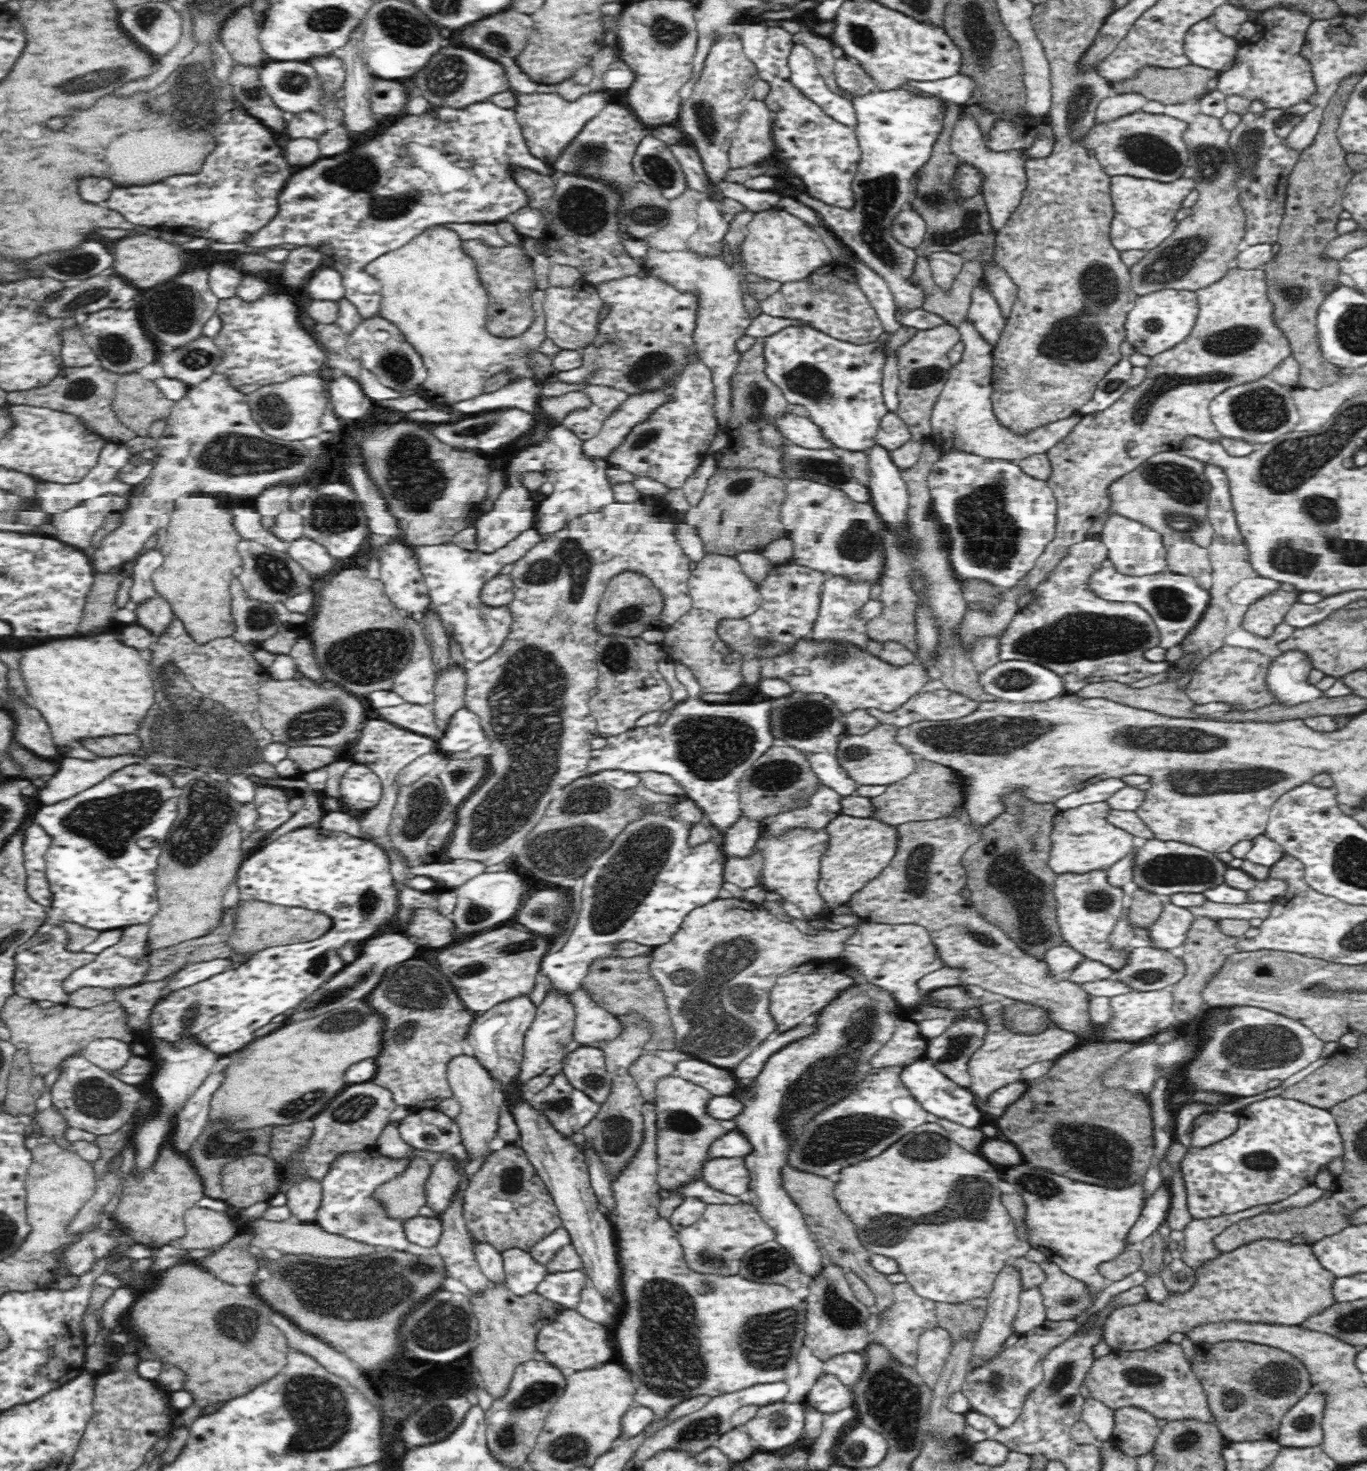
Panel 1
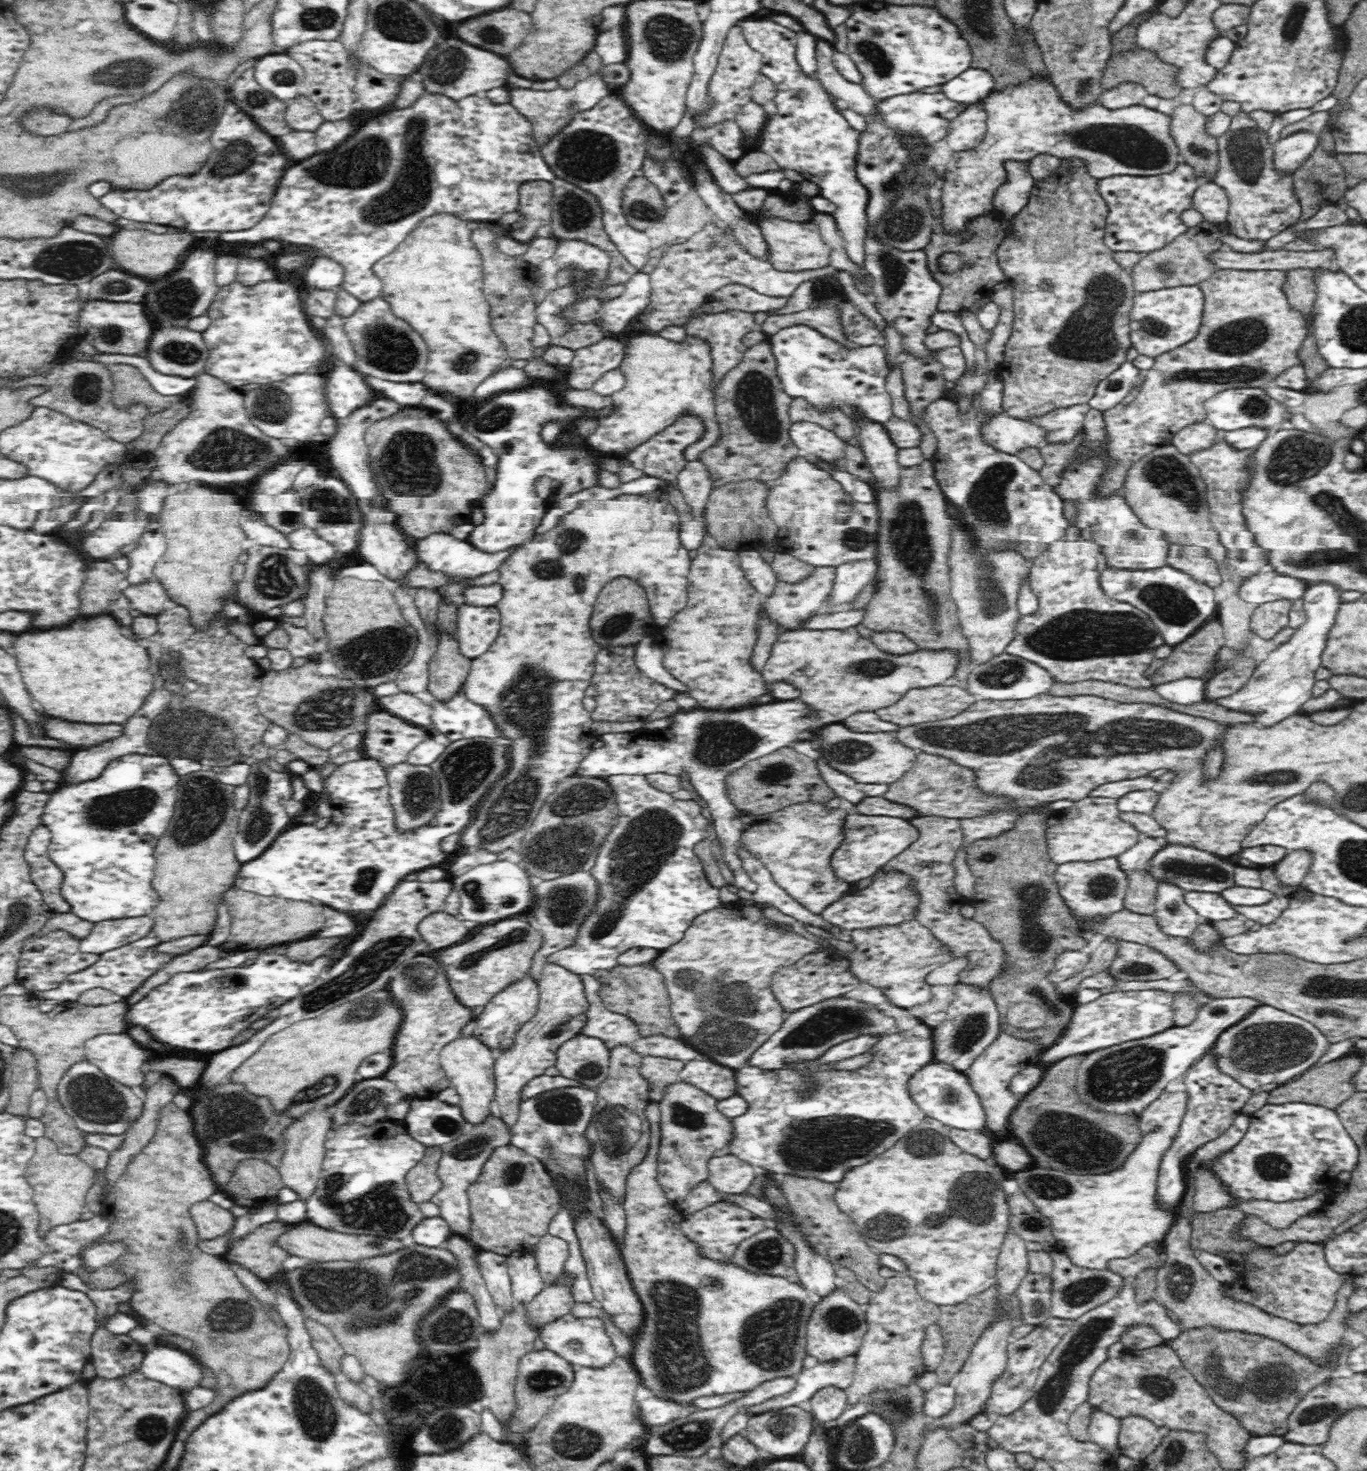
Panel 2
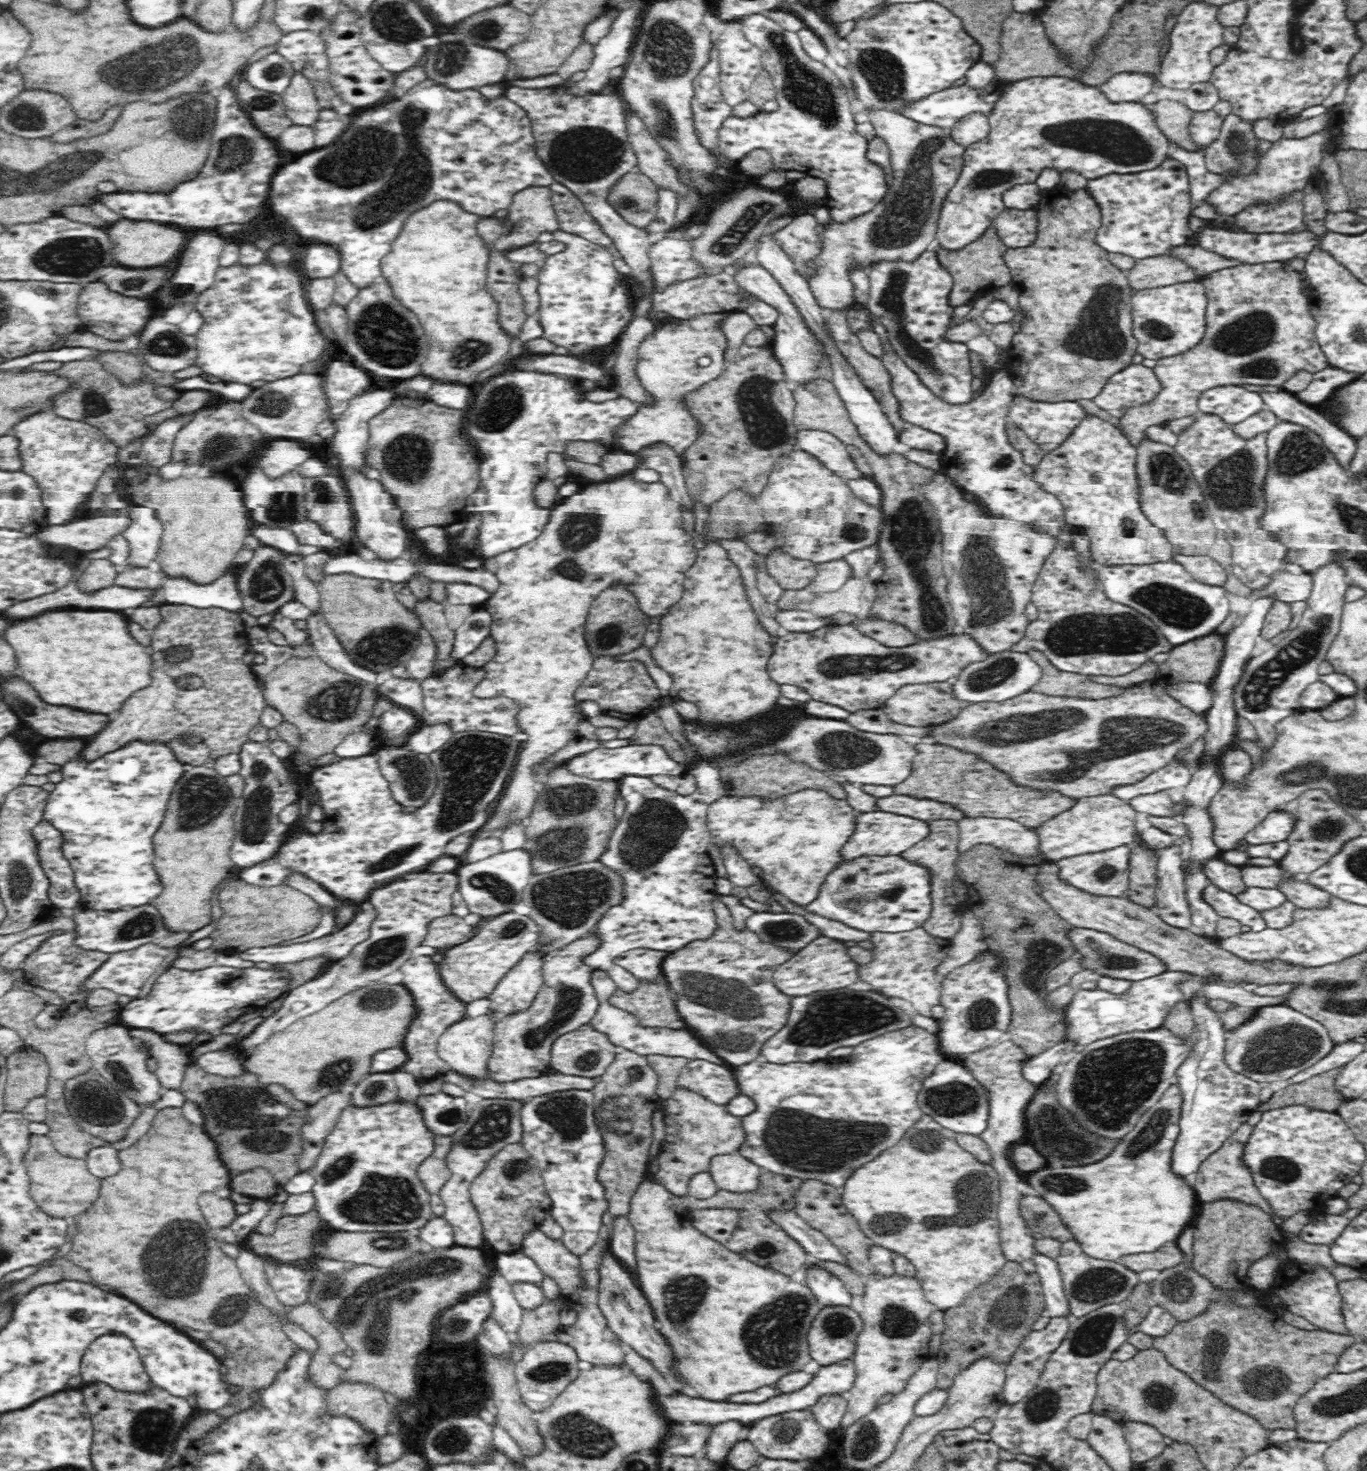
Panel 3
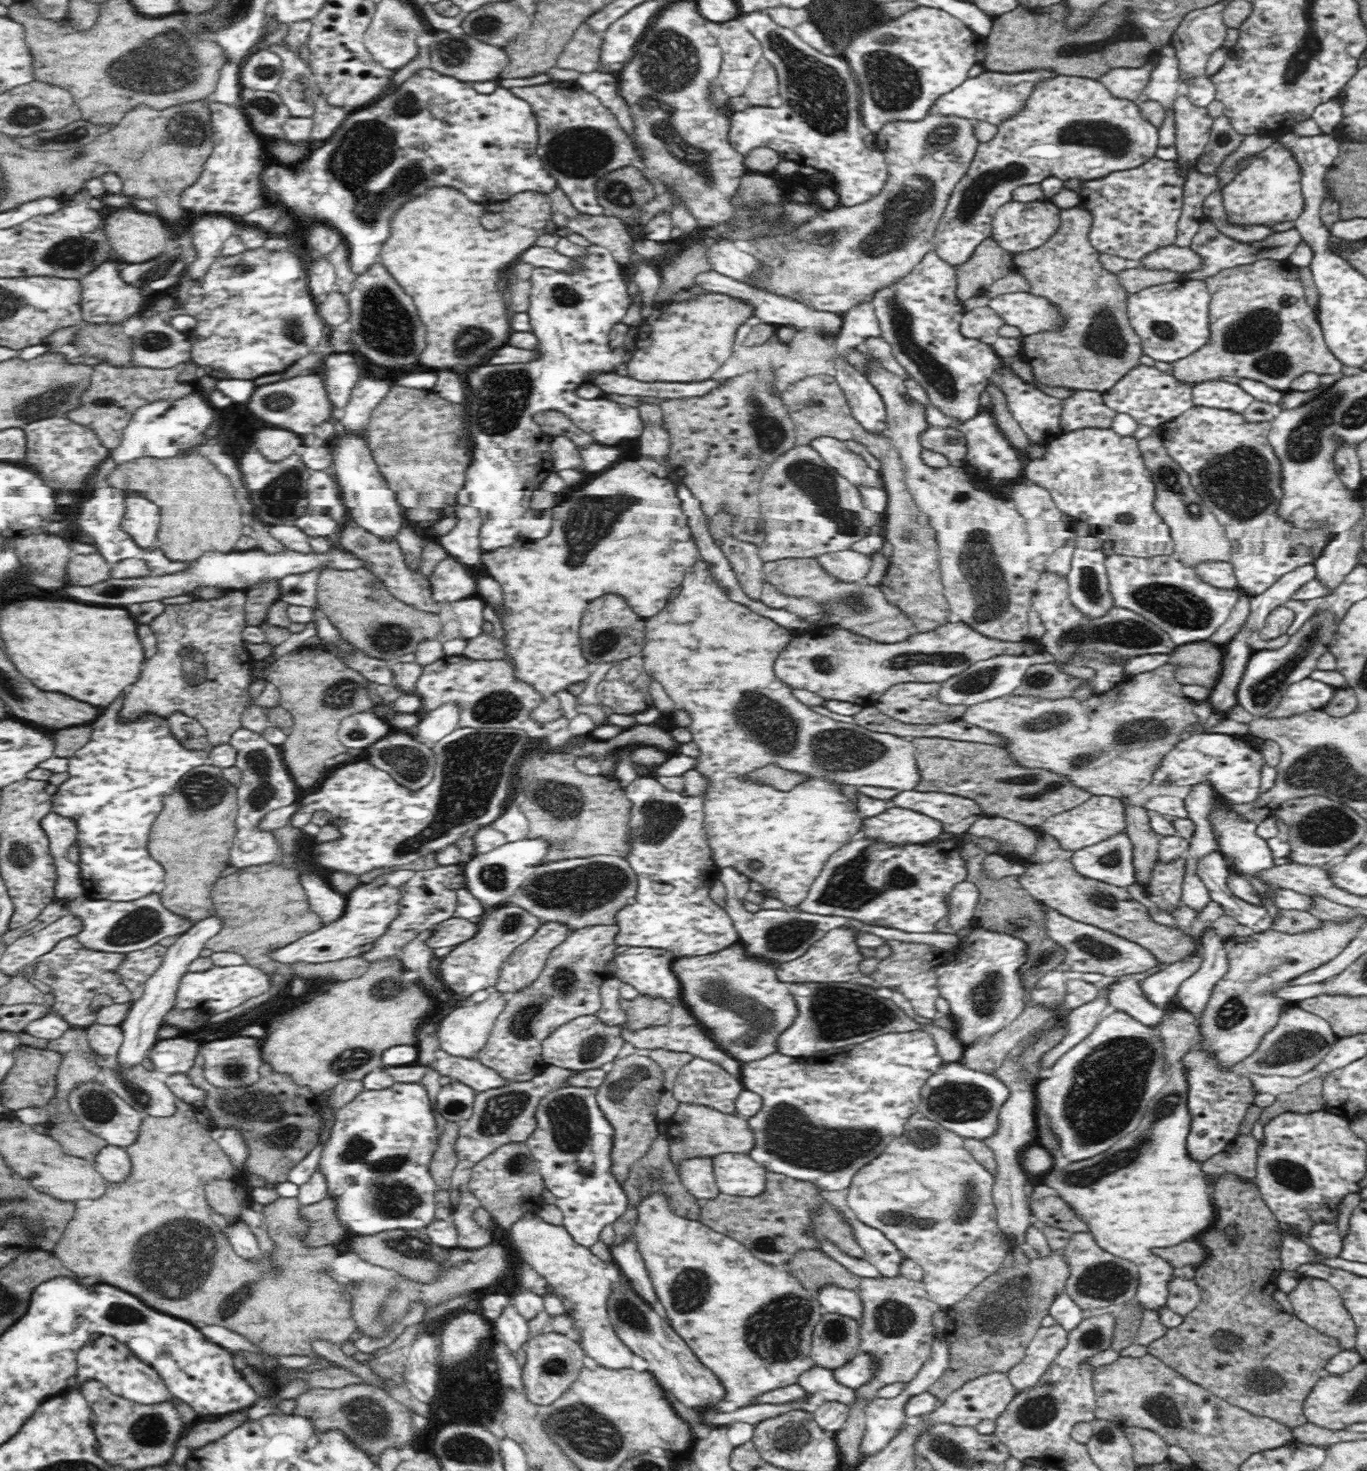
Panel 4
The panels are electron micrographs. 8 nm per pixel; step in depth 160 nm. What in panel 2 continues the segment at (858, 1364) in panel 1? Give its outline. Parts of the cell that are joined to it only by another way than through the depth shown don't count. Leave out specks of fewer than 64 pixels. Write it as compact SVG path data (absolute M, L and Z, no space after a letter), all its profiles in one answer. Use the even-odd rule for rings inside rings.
M850 1355L837 1361L820 1363L812 1369L804 1369L796 1376L797 1385L786 1394L774 1396L770 1400L764 1400L760 1404L740 1406L738 1413L748 1413L750 1416L758 1415L762 1411L780 1410L791 1406L798 1406L800 1402L810 1400L822 1387L838 1387L846 1390L853 1384L857 1363L854 1355Z

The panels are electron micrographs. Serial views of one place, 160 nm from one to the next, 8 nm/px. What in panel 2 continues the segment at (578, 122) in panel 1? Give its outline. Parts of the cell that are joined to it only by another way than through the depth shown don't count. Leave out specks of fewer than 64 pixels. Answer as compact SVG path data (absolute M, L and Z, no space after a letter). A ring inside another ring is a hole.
M600 70L592 76L590 74L586 79L576 82L571 87L559 86L550 91L526 90L526 88L510 90L511 103L514 104L520 114L526 116L532 123L534 139L539 146L546 143L549 137L556 135L566 125L566 122L570 121L574 112L588 110L588 108L595 106L596 102L600 102L604 96L612 93L610 84L604 82Z

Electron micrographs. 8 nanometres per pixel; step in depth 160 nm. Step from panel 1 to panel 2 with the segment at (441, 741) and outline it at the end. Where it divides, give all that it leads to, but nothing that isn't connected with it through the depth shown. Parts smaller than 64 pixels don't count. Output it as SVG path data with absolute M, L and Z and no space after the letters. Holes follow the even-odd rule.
M464 686L448 700L434 700L430 704L431 731L445 737L448 742L461 738L500 738L501 728L494 724L491 714L475 702L472 702L463 692Z

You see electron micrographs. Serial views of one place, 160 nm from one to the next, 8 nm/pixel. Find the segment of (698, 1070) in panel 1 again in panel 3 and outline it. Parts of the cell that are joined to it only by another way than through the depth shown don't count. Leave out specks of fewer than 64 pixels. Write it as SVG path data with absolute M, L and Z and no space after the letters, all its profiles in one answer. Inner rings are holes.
M704 1059L688 1061L678 1076L677 1087L694 1091L718 1106L727 1106L740 1094L738 1081L730 1066Z

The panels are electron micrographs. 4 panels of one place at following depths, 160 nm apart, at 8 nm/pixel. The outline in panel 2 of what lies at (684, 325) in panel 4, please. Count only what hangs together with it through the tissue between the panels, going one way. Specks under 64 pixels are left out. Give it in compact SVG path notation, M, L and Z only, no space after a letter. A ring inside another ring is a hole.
M632 332L623 340L624 357L619 368L626 379L624 388L611 394L614 414L602 418L594 432L586 437L592 451L606 456L619 455L647 441L682 415L702 418L705 430L694 445L686 446L686 460L696 461L702 452L721 438L715 412L714 392L710 389L713 380L713 361L709 344L701 338L686 334L682 342L668 340L649 333Z

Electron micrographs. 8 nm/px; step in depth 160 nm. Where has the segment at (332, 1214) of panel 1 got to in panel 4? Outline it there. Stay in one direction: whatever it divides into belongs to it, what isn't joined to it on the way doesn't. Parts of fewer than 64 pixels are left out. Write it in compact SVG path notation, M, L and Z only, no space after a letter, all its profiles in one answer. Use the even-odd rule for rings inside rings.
M400 1084L386 1090L364 1090L348 1105L336 1110L334 1128L319 1163L329 1196L337 1201L334 1213L344 1228L362 1236L403 1229L410 1234L423 1232L435 1221L434 1192L437 1184L430 1174L432 1158L438 1150L440 1120L422 1084Z

